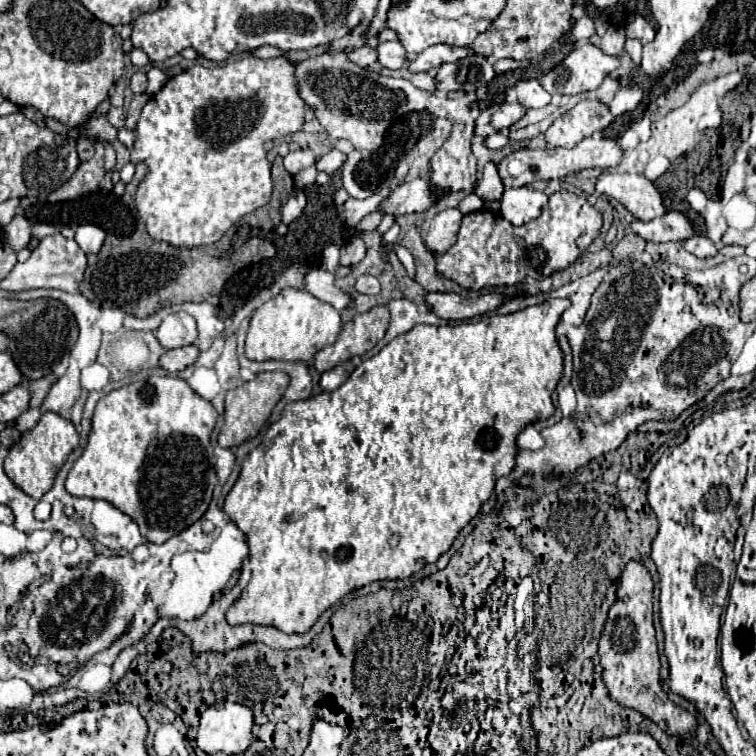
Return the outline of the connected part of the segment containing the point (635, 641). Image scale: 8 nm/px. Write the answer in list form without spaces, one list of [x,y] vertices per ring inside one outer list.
[[[631,560],[619,578],[617,602],[609,610],[605,632],[599,640],[599,656],[603,666],[603,680],[611,698],[615,698],[619,704],[639,710],[663,732],[673,736],[683,736],[683,726],[697,728],[697,718],[681,706],[673,704],[661,686],[659,650],[653,628],[653,580],[641,562]]]

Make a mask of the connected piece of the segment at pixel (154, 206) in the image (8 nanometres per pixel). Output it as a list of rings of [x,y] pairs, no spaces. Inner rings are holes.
[[[243,56],[239,60],[231,60],[223,66],[215,66],[215,68],[205,68],[201,64],[181,72],[179,76],[173,76],[167,80],[167,84],[153,94],[153,98],[143,106],[139,122],[137,122],[137,140],[131,148],[131,162],[145,162],[149,166],[149,174],[145,176],[145,180],[139,184],[137,188],[137,196],[135,196],[135,204],[139,210],[141,220],[147,226],[147,232],[151,238],[157,238],[161,242],[169,242],[171,246],[181,246],[181,248],[193,248],[193,246],[209,246],[215,244],[241,216],[255,212],[257,208],[265,206],[271,198],[271,164],[265,158],[265,140],[273,140],[273,138],[281,138],[281,136],[289,136],[293,132],[299,132],[303,128],[303,118],[305,118],[305,102],[299,98],[297,94],[297,82],[295,82],[295,64],[289,62],[287,58],[279,56],[279,58],[271,58],[271,60],[259,60],[255,56]]]

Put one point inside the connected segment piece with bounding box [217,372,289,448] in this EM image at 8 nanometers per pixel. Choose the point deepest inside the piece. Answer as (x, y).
(247, 408)

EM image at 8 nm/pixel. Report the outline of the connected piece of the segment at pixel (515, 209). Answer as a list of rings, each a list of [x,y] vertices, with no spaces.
[[[511,188],[503,192],[501,198],[501,216],[511,222],[513,226],[523,226],[531,220],[535,220],[543,206],[547,204],[547,194],[539,190],[527,190],[523,188]]]

